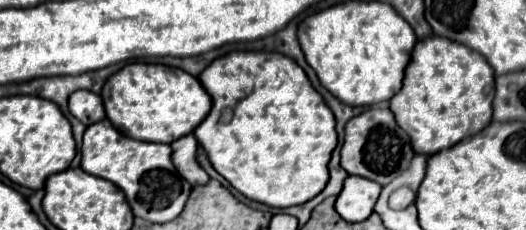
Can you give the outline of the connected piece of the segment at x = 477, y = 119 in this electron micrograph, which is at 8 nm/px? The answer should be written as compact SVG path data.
M431 34L415 44L401 90L389 100L397 124L409 134L415 154L431 156L481 132L491 122L495 74L481 54Z

